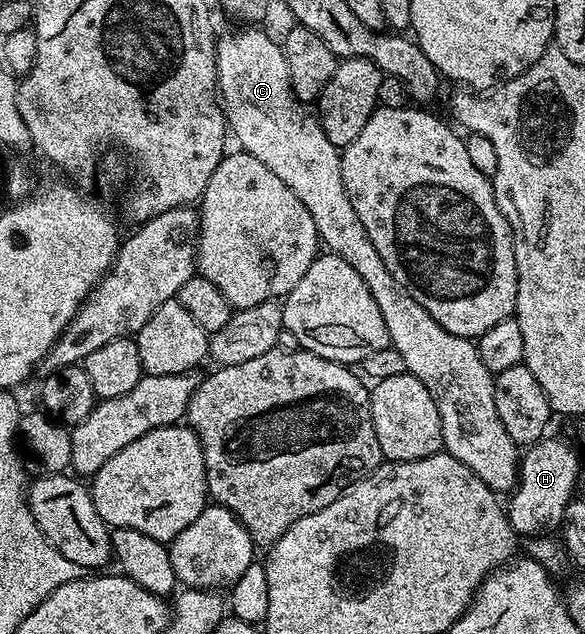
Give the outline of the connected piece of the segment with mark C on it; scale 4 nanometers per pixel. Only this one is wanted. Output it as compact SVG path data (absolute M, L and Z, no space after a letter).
M235 27L230 33L221 33L217 38L217 88L219 90L219 100L221 108L225 115L225 124L228 132L237 136L237 141L242 150L251 155L255 155L255 159L259 159L259 163L264 163L267 167L271 167L271 171L275 171L275 175L279 175L279 179L283 179L283 183L287 183L287 187L291 187L291 191L295 191L295 195L299 199L299 203L303 203L303 207L307 207L307 211L311 211L311 219L315 219L315 227L320 244L324 246L328 252L339 255L343 259L347 259L347 263L351 263L351 267L355 267L355 271L359 271L359 275L363 275L363 283L367 283L367 291L371 291L371 295L375 299L375 303L379 303L379 315L383 315L383 323L387 327L387 335L389 343L395 351L399 351L399 355L403 355L403 363L405 368L411 375L415 375L415 379L419 379L419 383L423 383L423 387L427 387L427 391L431 391L431 395L435 399L435 403L439 407L439 419L441 420L441 443L444 452L450 453L455 459L459 459L467 467L471 467L471 471L475 471L475 475L479 475L479 479L483 479L483 483L487 483L487 487L491 487L493 492L498 495L508 494L516 489L519 480L519 446L511 439L511 435L507 435L507 427L503 427L503 422L499 419L499 411L495 411L495 395L493 394L494 374L481 361L481 356L477 350L476 344L468 337L460 337L459 335L451 335L451 331L444 329L439 323L435 323L435 319L431 319L431 315L423 307L419 307L419 303L415 303L415 299L411 299L409 290L405 289L399 283L395 283L395 279L391 275L391 271L387 271L387 267L383 263L383 259L379 259L379 251L375 251L375 243L371 243L371 235L367 235L367 227L363 227L363 223L359 220L359 215L355 215L355 207L351 207L351 199L347 195L347 187L343 183L343 175L341 174L341 153L338 146L331 143L331 139L327 139L327 135L323 135L321 123L317 120L312 112L309 113L304 104L298 101L297 96L293 93L291 87L291 79L287 71L287 59L285 58L284 48L280 44L277 45L264 33L261 27Z

